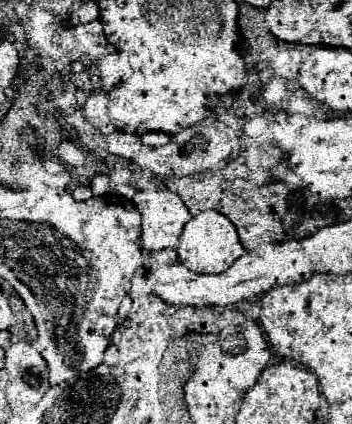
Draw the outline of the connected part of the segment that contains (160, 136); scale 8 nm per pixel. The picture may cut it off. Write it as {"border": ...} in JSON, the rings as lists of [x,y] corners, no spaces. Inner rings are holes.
{"border":[[[145,131],[145,133],[141,135],[143,145],[163,145],[163,143],[167,143],[169,139],[171,139],[171,135],[167,135],[167,133],[163,133],[163,131]]]}

